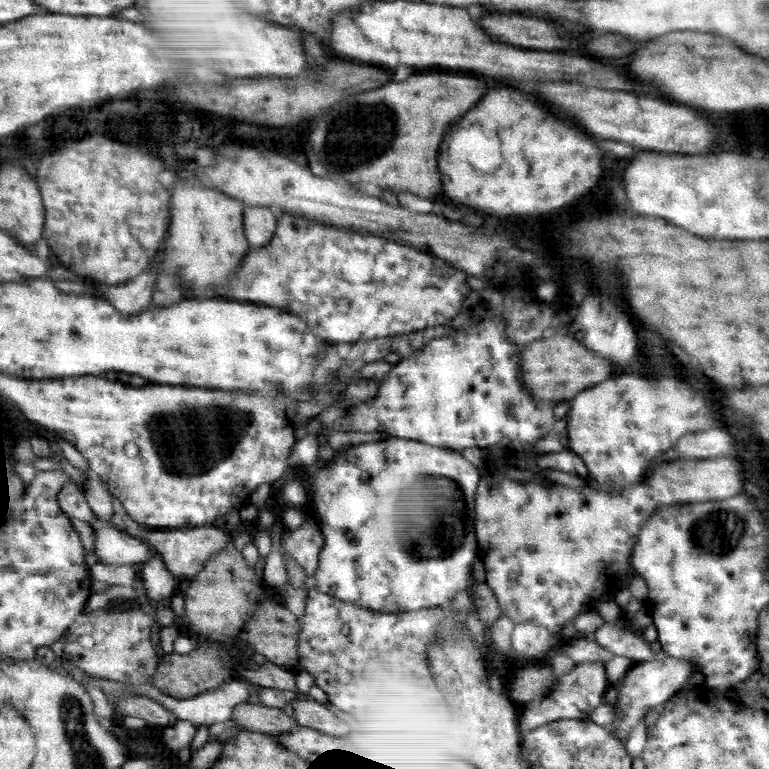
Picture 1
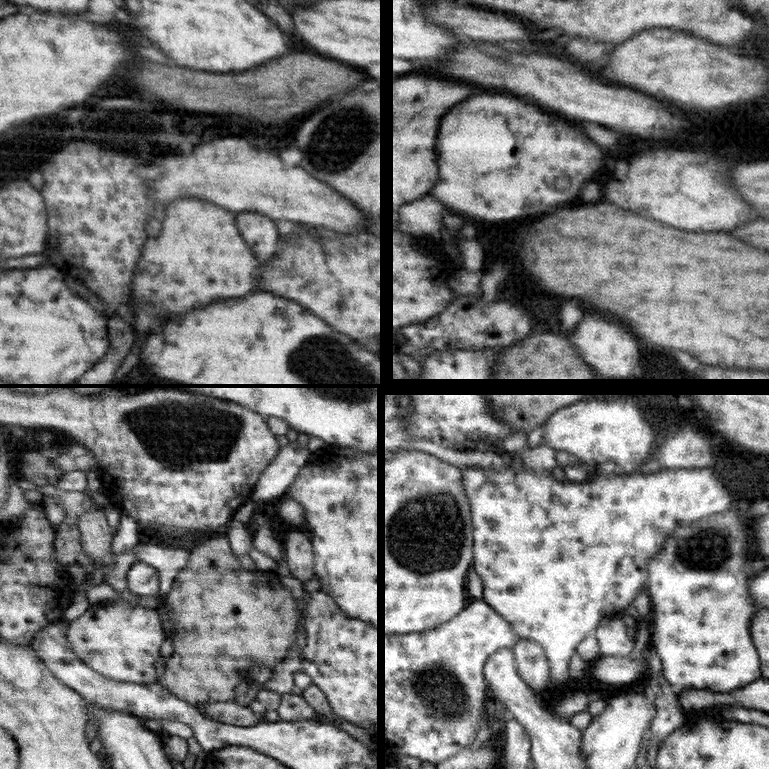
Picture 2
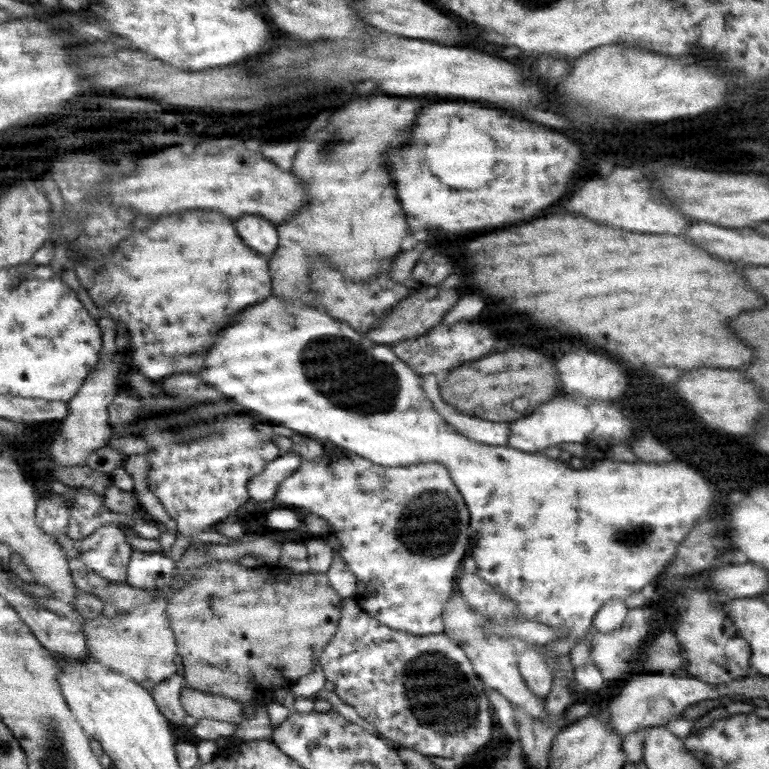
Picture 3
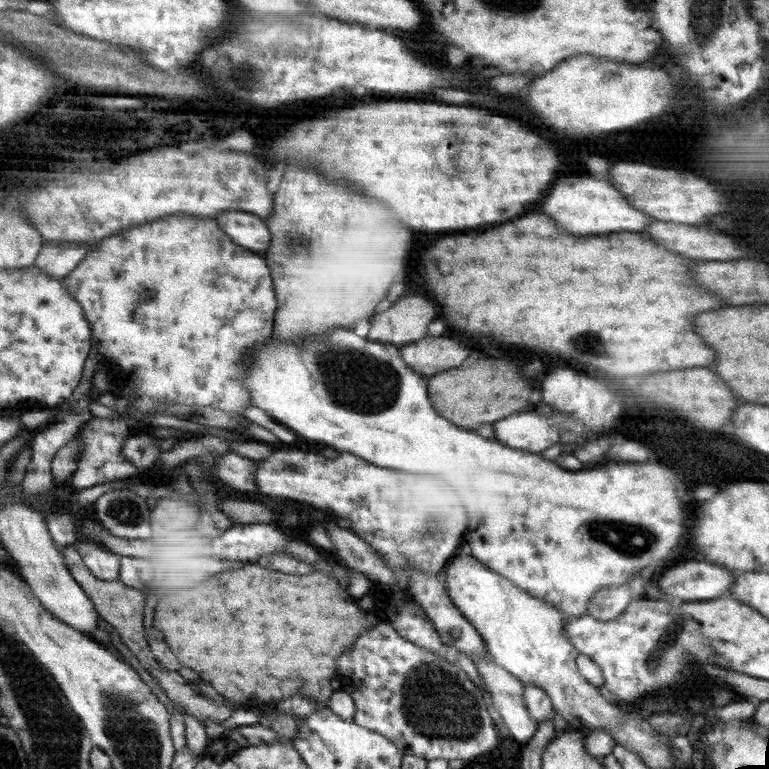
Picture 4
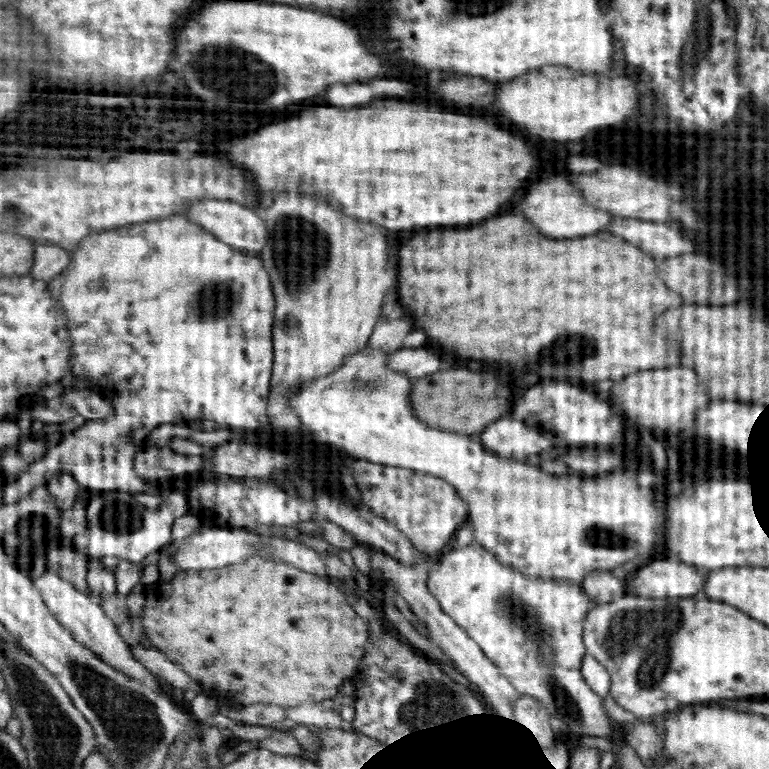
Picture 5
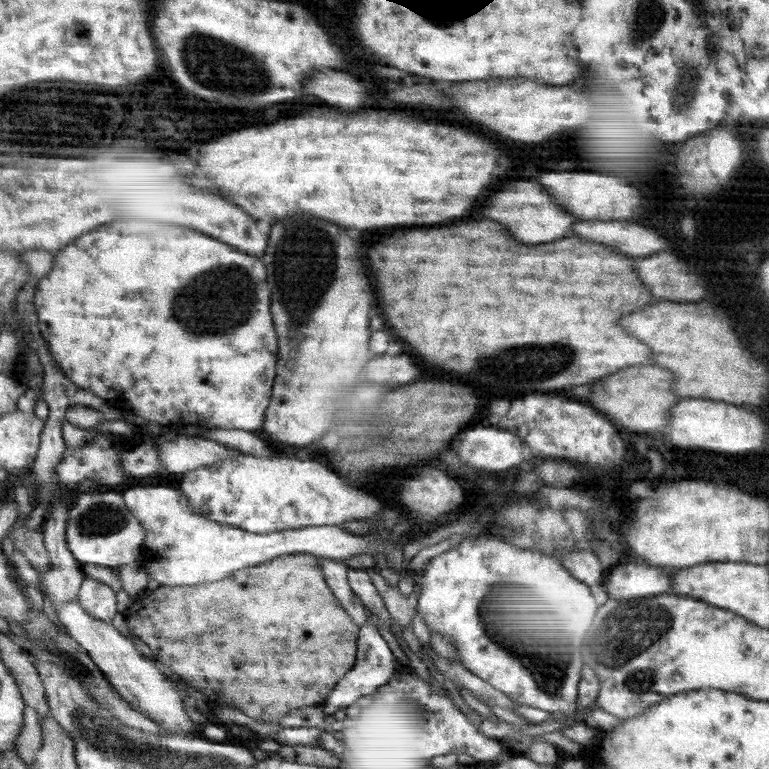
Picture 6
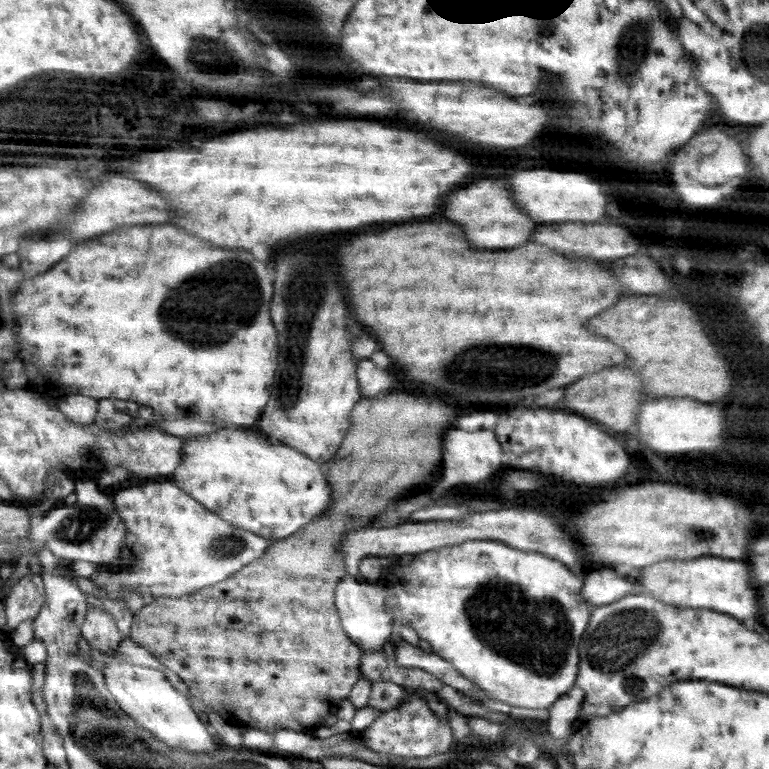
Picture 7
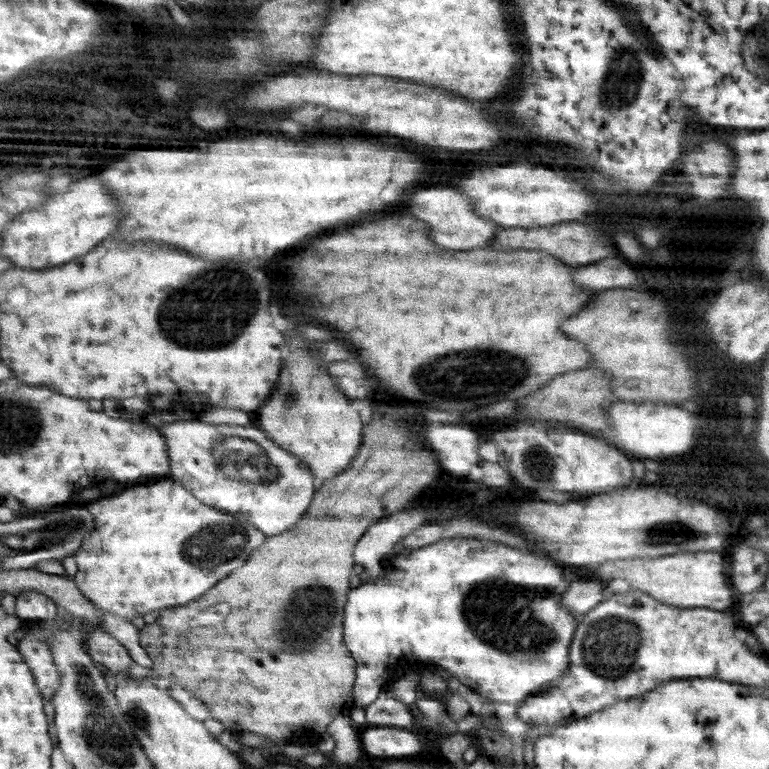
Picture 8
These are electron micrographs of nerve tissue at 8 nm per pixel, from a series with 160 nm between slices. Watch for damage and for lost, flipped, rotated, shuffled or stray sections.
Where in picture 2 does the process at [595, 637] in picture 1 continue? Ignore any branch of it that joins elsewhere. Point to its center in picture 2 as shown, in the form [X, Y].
[612, 638]

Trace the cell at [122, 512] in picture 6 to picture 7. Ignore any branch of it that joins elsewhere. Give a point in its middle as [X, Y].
[90, 531]

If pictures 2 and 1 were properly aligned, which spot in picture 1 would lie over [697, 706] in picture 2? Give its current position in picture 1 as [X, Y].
[697, 696]

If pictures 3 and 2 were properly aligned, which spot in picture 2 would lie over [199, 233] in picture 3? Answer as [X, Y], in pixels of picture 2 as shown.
[194, 232]

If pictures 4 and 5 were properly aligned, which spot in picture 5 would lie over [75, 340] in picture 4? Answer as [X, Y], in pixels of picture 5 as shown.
[75, 340]

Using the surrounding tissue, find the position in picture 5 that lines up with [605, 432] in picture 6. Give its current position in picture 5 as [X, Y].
[605, 432]

